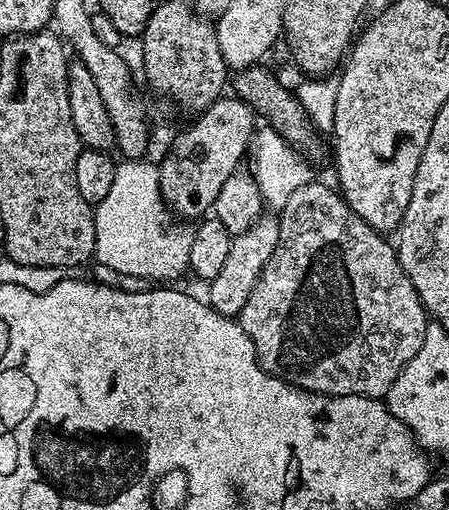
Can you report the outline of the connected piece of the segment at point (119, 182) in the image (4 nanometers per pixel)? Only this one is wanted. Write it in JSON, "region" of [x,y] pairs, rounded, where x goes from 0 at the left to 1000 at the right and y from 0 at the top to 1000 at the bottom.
{"region":[[[276,312],[261,322],[254,361],[236,390],[209,410],[212,510],[276,543],[323,543],[330,555],[365,555],[372,543],[401,543],[421,533],[423,476],[432,476],[437,453],[425,439],[394,437],[379,424],[356,373],[354,322],[330,314]]]}

